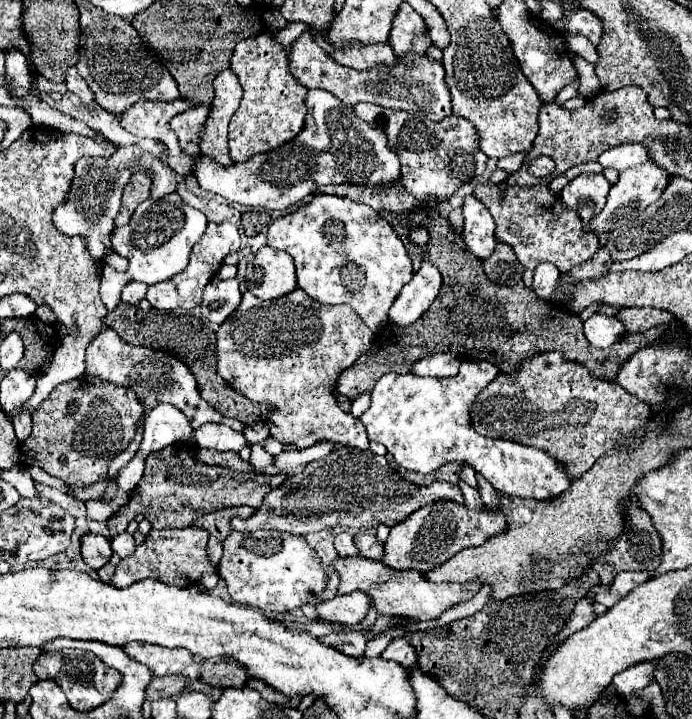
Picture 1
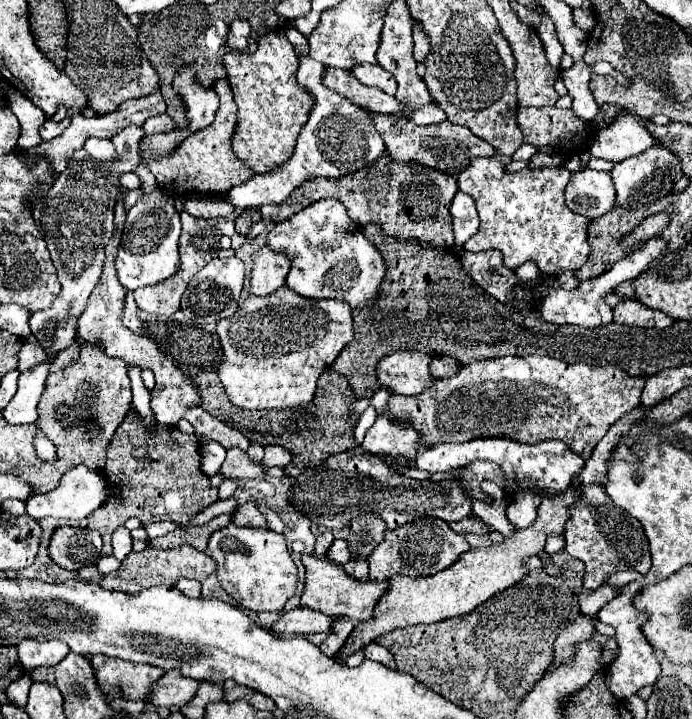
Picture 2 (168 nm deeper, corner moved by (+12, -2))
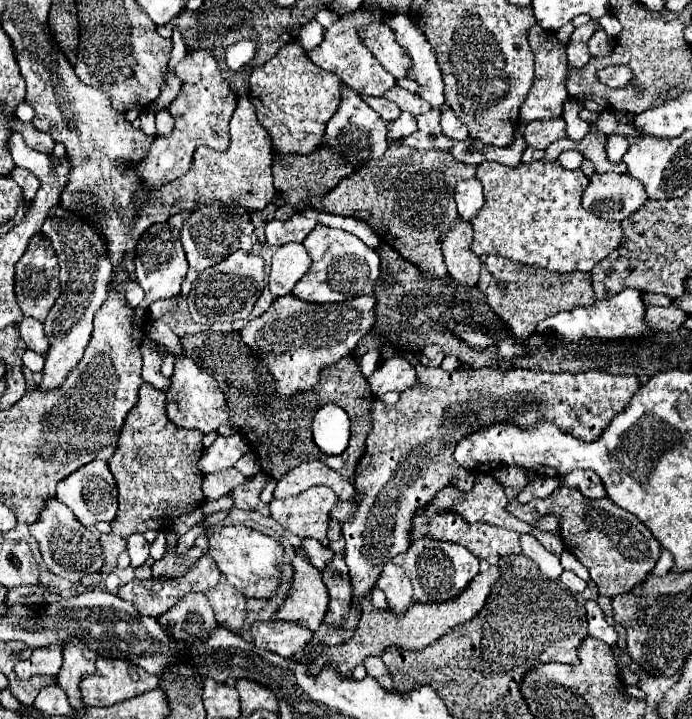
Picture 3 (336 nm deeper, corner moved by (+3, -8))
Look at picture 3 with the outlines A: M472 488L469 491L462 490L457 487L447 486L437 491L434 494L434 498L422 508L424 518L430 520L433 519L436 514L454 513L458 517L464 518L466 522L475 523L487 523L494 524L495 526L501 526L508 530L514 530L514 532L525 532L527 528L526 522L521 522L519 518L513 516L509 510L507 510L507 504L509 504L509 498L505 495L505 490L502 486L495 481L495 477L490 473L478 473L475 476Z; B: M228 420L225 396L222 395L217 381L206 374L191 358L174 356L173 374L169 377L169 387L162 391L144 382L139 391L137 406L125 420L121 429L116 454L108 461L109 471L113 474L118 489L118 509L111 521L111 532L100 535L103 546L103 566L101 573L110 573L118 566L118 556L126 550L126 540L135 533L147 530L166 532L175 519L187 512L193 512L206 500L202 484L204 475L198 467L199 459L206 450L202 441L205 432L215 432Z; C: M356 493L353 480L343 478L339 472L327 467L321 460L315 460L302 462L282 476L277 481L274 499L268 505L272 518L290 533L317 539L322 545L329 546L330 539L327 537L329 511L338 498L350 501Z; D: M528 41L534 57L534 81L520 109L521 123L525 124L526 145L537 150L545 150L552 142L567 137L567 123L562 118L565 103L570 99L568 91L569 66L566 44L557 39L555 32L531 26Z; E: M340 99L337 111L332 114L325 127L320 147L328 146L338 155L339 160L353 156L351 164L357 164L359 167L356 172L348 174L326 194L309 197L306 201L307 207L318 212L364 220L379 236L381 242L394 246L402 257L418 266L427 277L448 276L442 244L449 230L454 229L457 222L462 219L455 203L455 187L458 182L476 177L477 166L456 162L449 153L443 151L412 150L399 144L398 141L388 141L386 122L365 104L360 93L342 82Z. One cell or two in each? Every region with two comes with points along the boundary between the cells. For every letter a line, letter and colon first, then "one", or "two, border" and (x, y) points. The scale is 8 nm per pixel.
A: one
B: two, border (164, 391), (165, 416), (179, 427), (195, 428), (204, 432)
C: two, border (338, 497), (332, 489), (320, 484), (308, 487), (284, 499), (274, 499)
D: two, border (561, 118), (533, 119), (525, 124)
E: two, border (391, 142), (379, 160), (370, 160), (359, 166)

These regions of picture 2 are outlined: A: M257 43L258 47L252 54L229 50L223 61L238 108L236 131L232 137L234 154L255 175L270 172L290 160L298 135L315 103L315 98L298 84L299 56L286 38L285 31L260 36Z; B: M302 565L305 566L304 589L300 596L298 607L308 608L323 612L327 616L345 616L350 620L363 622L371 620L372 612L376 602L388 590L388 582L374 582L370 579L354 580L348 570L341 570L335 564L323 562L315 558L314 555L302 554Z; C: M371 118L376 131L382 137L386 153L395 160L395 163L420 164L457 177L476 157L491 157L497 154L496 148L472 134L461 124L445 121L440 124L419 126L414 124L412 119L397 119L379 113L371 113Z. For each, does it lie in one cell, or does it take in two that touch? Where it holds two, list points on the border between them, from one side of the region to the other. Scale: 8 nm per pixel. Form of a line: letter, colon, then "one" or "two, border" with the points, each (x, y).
A: one
B: one
C: one

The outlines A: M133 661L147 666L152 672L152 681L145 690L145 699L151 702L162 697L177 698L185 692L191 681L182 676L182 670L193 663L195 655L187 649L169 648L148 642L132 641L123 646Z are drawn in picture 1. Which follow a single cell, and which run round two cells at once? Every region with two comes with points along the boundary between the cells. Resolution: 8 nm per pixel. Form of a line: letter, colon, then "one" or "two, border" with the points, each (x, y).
A: two, border (180, 674), (174, 673), (168, 676), (153, 677)

